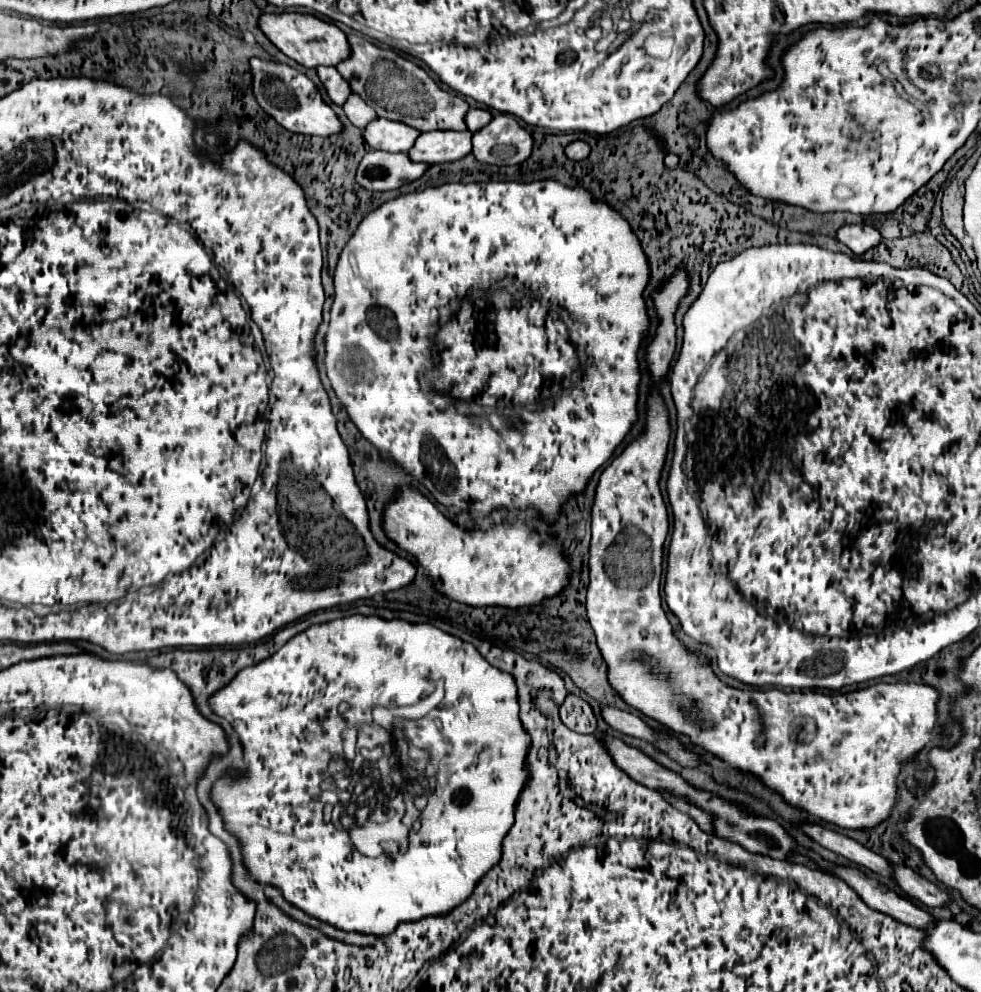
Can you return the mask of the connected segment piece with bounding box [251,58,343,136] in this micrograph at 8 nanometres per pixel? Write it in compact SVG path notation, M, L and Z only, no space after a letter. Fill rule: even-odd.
M251 58L251 70L253 70L253 92L257 102L283 128L297 134L309 134L309 136L331 136L343 130L341 120L335 116L331 106L323 102L317 86L303 72L287 64L267 62L259 58Z

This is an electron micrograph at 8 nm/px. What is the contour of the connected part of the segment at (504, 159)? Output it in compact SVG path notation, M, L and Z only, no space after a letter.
M497 114L485 128L473 134L473 154L479 162L511 166L531 156L533 136L521 128L513 114Z

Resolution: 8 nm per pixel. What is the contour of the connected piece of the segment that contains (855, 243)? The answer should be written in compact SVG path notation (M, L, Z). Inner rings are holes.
M845 224L837 230L837 240L849 246L855 254L863 254L879 244L881 234L867 224Z

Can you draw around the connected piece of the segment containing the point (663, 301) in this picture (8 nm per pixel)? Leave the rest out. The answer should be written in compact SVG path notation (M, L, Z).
M677 268L669 278L663 280L661 288L651 294L659 326L655 336L645 346L645 362L653 380L651 394L645 402L645 426L641 434L629 442L625 450L603 470L591 510L593 538L589 558L591 572L587 588L587 618L597 636L601 656L609 668L609 684L625 700L625 704L655 720L669 732L685 734L693 750L711 754L727 768L735 768L743 774L759 778L767 788L781 794L787 806L799 810L801 814L847 830L871 830L891 816L891 810L897 802L897 778L903 770L903 764L917 760L917 754L925 748L925 744L929 744L937 732L941 732L941 726L937 722L937 704L941 696L939 690L923 682L879 682L865 690L835 696L813 690L783 692L729 688L713 672L711 658L687 650L685 642L673 634L671 622L663 610L663 542L669 532L669 512L661 494L659 478L671 440L671 422L667 404L657 386L661 378L667 376L675 356L675 312L681 298L689 294L689 288L689 270Z

